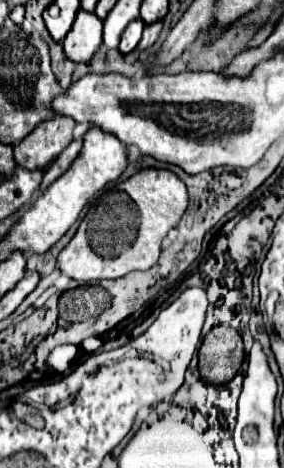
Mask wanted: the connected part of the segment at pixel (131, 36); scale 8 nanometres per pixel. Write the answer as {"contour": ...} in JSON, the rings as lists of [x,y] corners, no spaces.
{"contour":[[[141,18],[133,20],[121,34],[121,42],[119,42],[119,52],[127,54],[131,50],[137,48],[139,40],[141,40],[141,34],[143,34],[143,28],[145,28],[145,22]]]}

